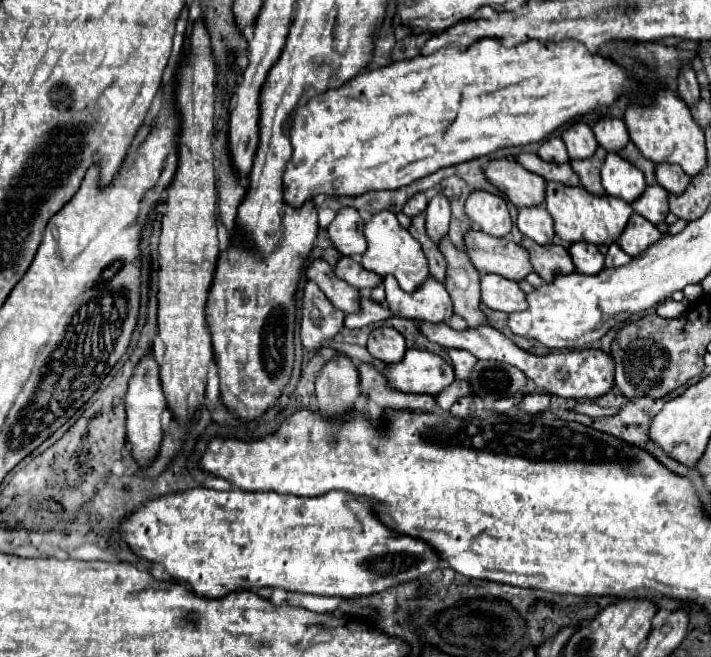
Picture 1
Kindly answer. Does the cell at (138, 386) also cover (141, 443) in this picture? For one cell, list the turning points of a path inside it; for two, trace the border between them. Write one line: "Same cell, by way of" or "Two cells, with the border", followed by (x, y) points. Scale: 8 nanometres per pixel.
Same cell, by way of (136, 399)

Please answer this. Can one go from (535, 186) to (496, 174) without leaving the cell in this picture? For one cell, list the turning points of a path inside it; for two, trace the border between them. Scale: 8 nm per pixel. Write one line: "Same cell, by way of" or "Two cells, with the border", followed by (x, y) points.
Same cell, by way of (508, 180)

